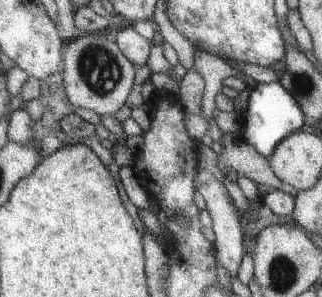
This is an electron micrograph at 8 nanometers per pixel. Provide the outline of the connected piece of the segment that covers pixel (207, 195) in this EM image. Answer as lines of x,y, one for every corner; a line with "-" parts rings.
206,169
198,170
196,183
198,192
202,194
207,204
204,214
211,218
211,227
216,235
214,246
216,247
217,262
220,262
220,266
224,266
228,270
231,277
236,278
244,255
244,237
241,231
239,210
230,194
228,194
226,186
212,172

